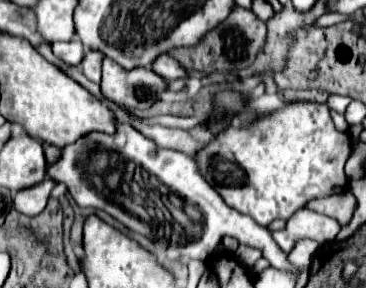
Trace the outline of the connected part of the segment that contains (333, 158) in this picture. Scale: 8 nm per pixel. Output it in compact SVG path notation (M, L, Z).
M294 101L268 115L264 113L258 123L226 127L194 155L194 161L226 205L266 227L274 219L286 221L312 199L344 191L348 184L344 175L348 157L350 137L334 127L328 107Z

